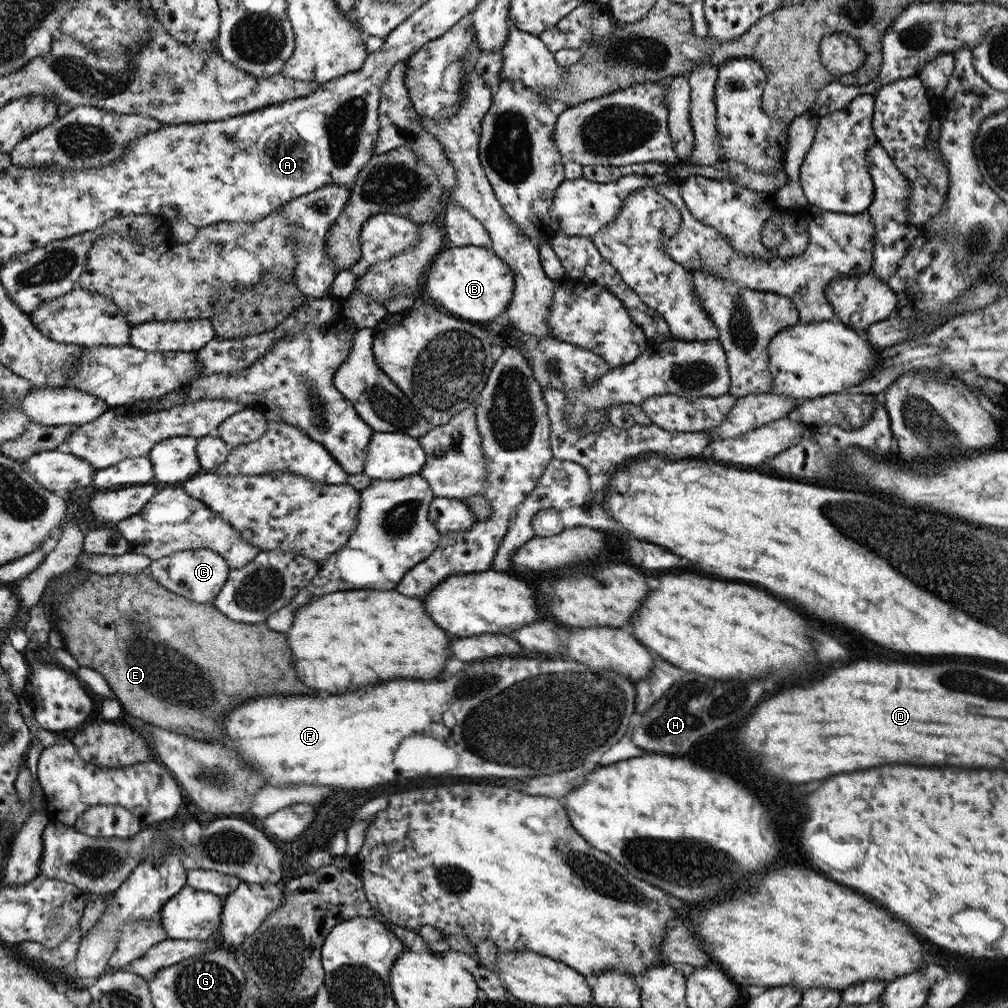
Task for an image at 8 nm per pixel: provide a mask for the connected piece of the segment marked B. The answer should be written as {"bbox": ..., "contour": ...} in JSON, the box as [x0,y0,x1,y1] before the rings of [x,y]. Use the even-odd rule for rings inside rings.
{"bbox":[426,246,514,320],"contour":[[[478,246],[454,247],[441,252],[428,268],[426,294],[444,312],[466,320],[494,320],[508,308],[514,291],[514,273],[492,250]]]}

